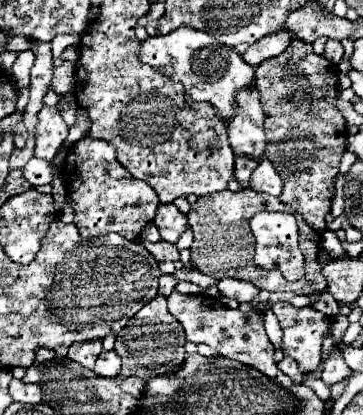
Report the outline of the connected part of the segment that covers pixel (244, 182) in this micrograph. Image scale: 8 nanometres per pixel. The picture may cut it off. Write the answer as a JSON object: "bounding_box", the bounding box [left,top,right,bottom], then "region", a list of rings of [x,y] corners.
{"bounding_box":[234,156,258,188],"region":[[[238,156],[236,158],[236,166],[234,166],[234,178],[238,180],[238,184],[242,188],[248,188],[250,186],[250,174],[252,170],[258,166],[258,162],[254,158],[248,158],[248,156]]]}

